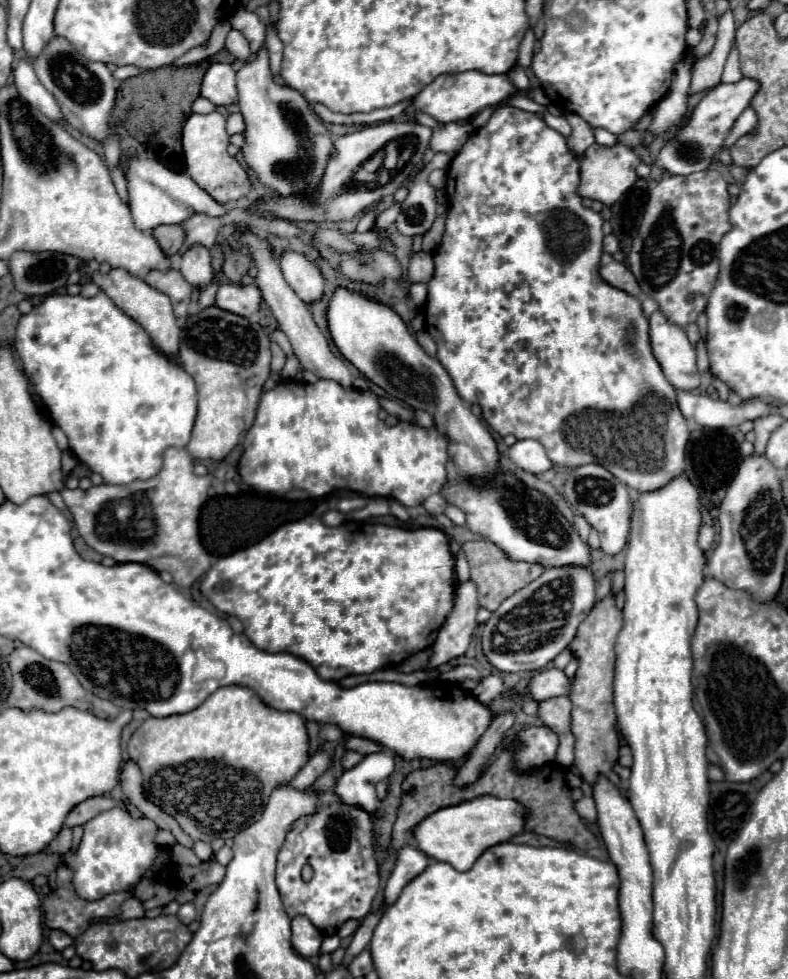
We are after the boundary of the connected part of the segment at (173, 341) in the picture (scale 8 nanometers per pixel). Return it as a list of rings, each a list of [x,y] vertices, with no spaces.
[[[119,268],[111,270],[107,276],[95,272],[93,282],[117,304],[117,308],[121,312],[125,312],[127,316],[131,316],[137,324],[141,324],[145,328],[145,332],[151,336],[157,350],[161,350],[165,356],[177,356],[181,328],[177,326],[171,300],[163,292],[157,292],[155,288],[149,288],[149,284],[145,284],[141,278],[131,276],[129,272],[119,270]]]

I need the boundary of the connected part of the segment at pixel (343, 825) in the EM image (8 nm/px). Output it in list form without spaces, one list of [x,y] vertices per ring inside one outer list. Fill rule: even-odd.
[[[323,792],[317,796],[317,812],[299,818],[293,828],[285,836],[285,844],[277,856],[277,888],[281,894],[283,908],[289,918],[307,916],[313,926],[325,934],[335,934],[341,924],[355,918],[361,920],[371,912],[373,900],[379,892],[379,866],[375,862],[375,846],[373,846],[373,816],[359,806],[343,806],[339,796],[333,792]],[[305,864],[313,866],[313,878],[305,882],[301,878],[301,868]]]

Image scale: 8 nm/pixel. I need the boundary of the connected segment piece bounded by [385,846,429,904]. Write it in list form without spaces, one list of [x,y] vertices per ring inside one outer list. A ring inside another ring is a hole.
[[[415,846],[401,848],[397,862],[391,870],[391,876],[387,880],[387,886],[385,886],[385,902],[393,904],[397,896],[401,894],[401,890],[405,888],[405,884],[409,884],[409,880],[421,874],[427,868],[427,864],[429,864],[429,856],[421,852],[419,848]]]

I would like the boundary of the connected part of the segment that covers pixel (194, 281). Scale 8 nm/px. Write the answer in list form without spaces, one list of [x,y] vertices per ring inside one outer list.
[[[197,246],[183,254],[179,272],[193,288],[205,288],[213,282],[213,268],[211,268],[211,254],[207,248]]]

